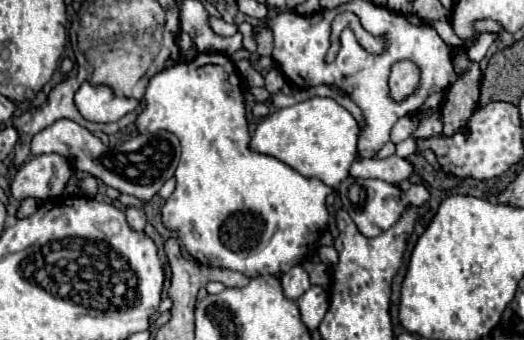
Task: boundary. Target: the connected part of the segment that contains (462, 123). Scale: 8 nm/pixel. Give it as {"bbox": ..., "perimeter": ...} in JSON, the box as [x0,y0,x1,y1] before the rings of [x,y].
{"bbox":[442,49,480,137],"perimeter":[[[454,49],[454,69],[466,71],[462,79],[458,79],[446,91],[442,101],[442,121],[444,121],[444,135],[452,137],[454,133],[468,133],[466,123],[470,121],[476,105],[478,105],[478,83],[480,83],[480,67],[476,63],[468,63],[464,49]]]}

